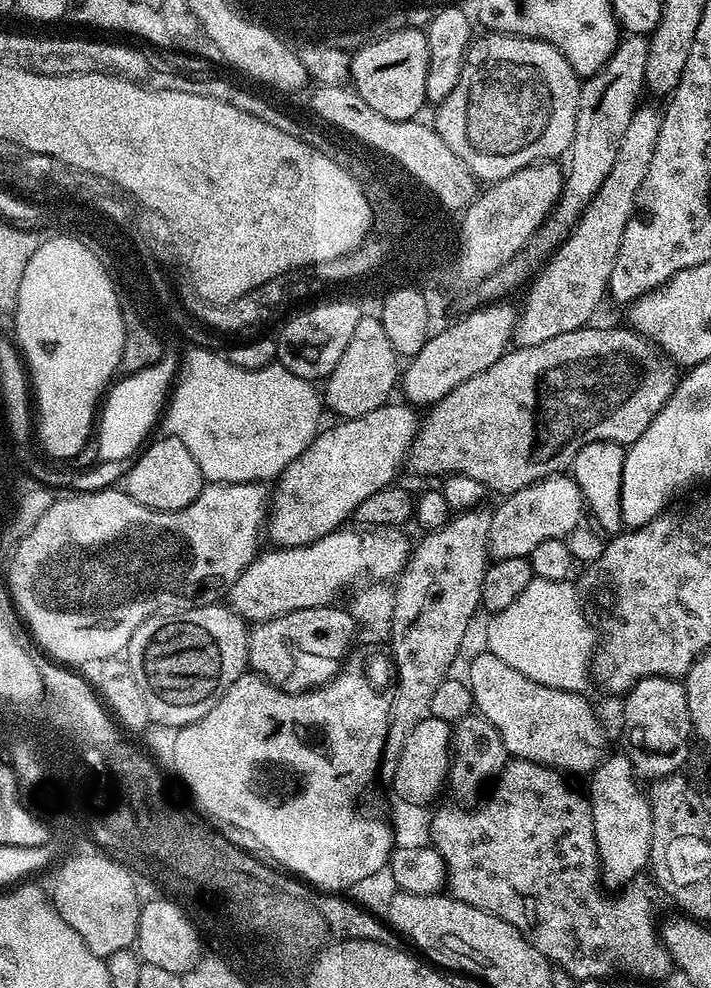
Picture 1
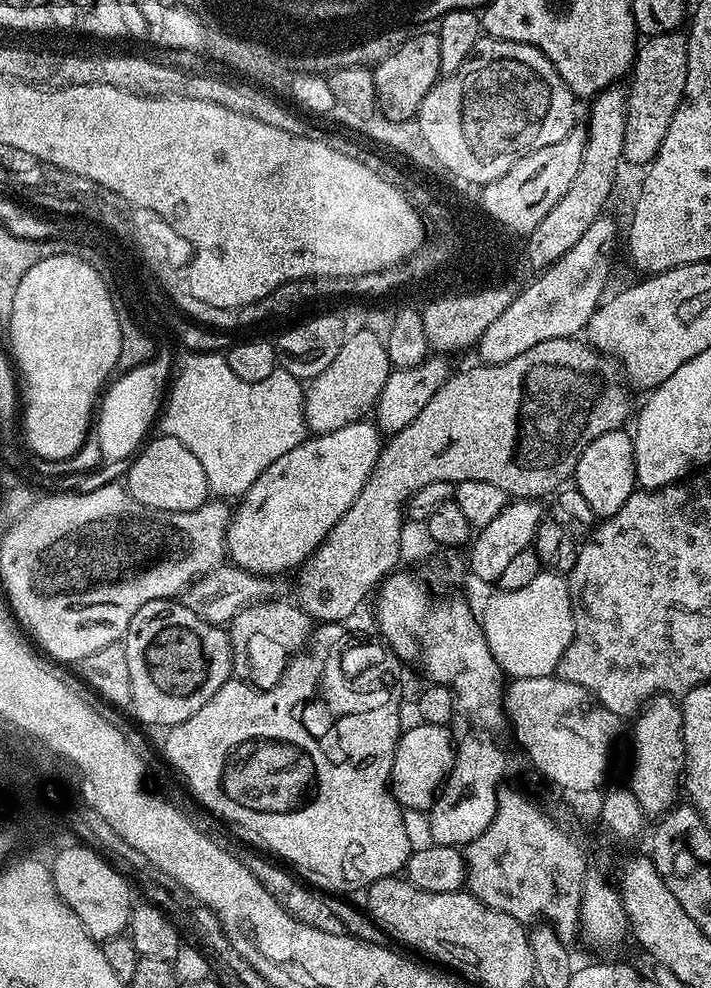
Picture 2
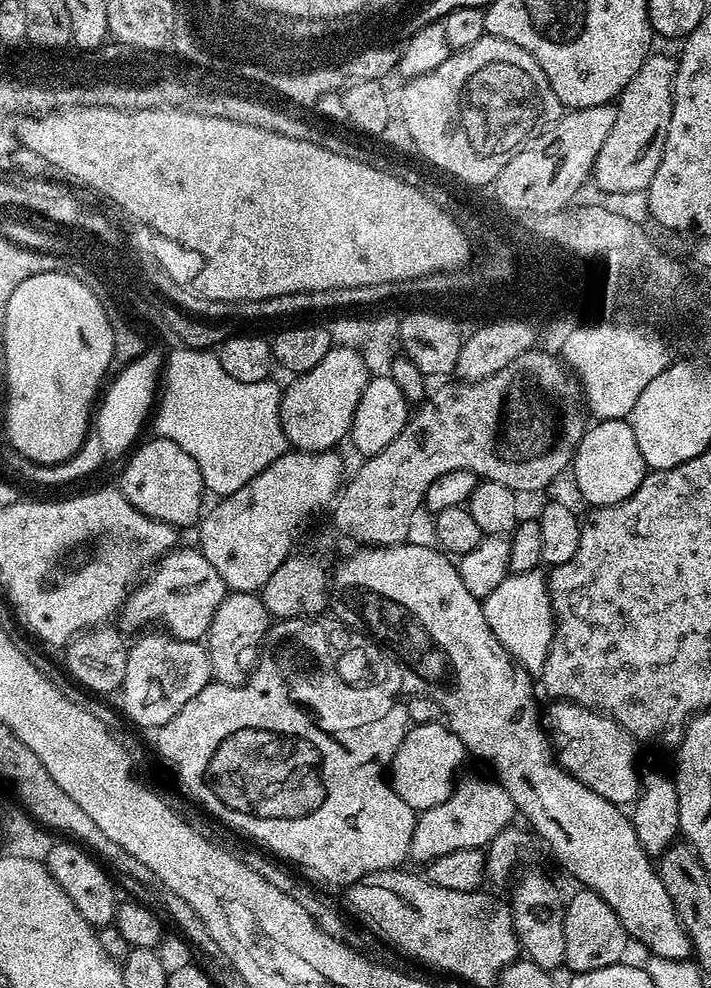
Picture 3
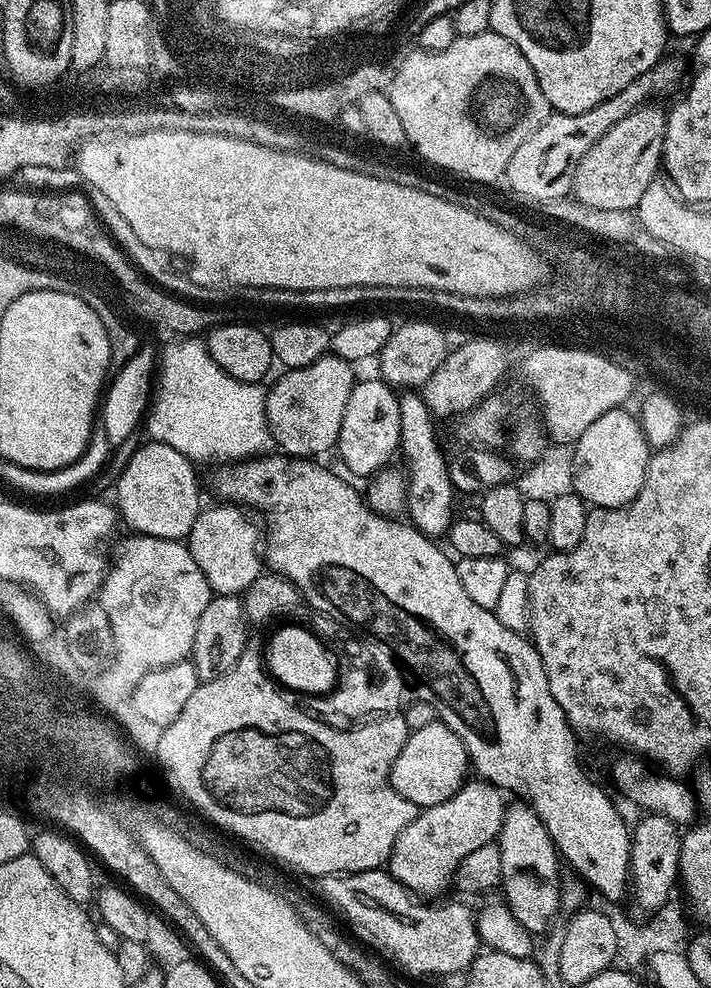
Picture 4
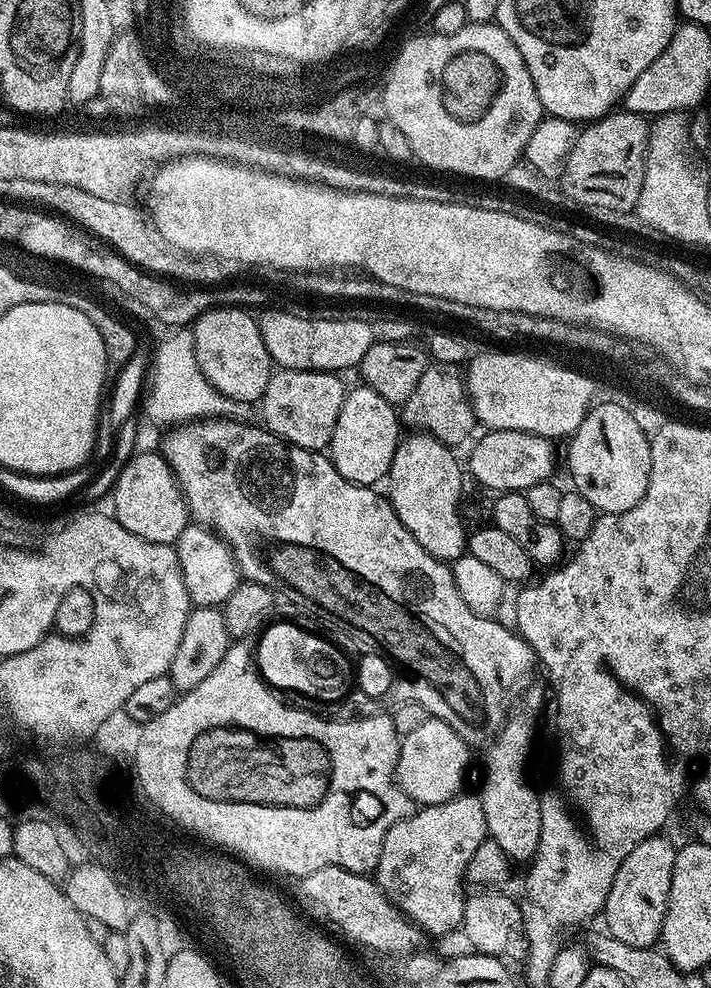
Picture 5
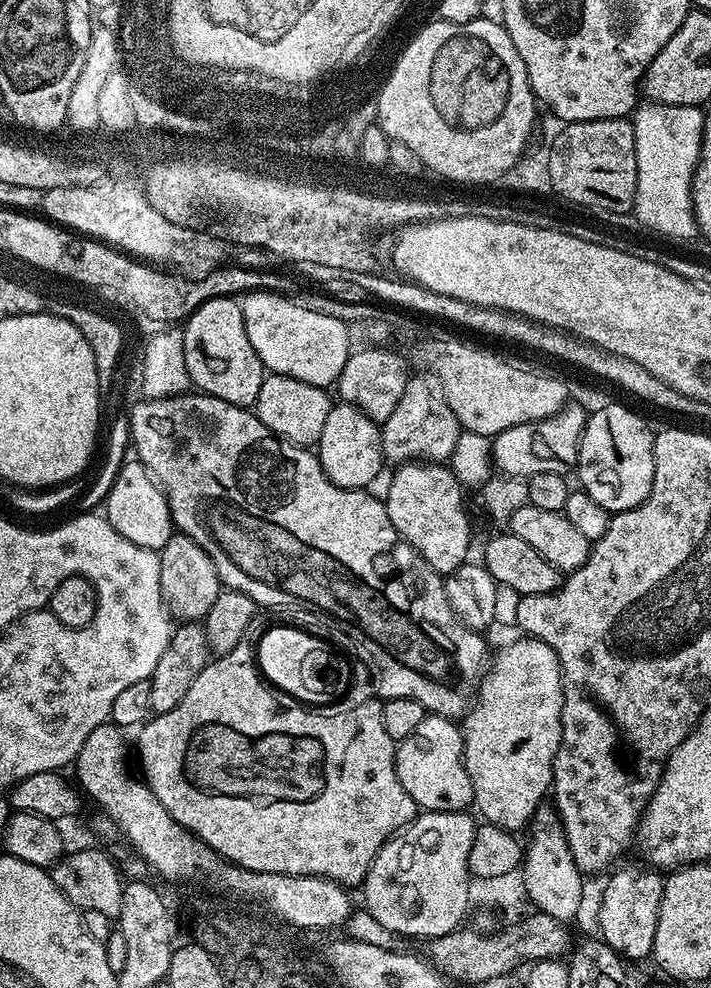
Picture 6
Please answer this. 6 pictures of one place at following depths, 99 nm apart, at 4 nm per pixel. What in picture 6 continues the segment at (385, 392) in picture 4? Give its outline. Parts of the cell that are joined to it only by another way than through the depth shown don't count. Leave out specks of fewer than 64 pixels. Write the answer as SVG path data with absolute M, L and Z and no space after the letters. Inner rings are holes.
M338 402L326 416L325 425L322 426L322 434L319 435L319 442L315 445L314 451L320 457L320 465L339 488L367 489L368 484L376 480L380 467L385 467L384 451L382 450L381 427L377 421L362 414L352 404Z

